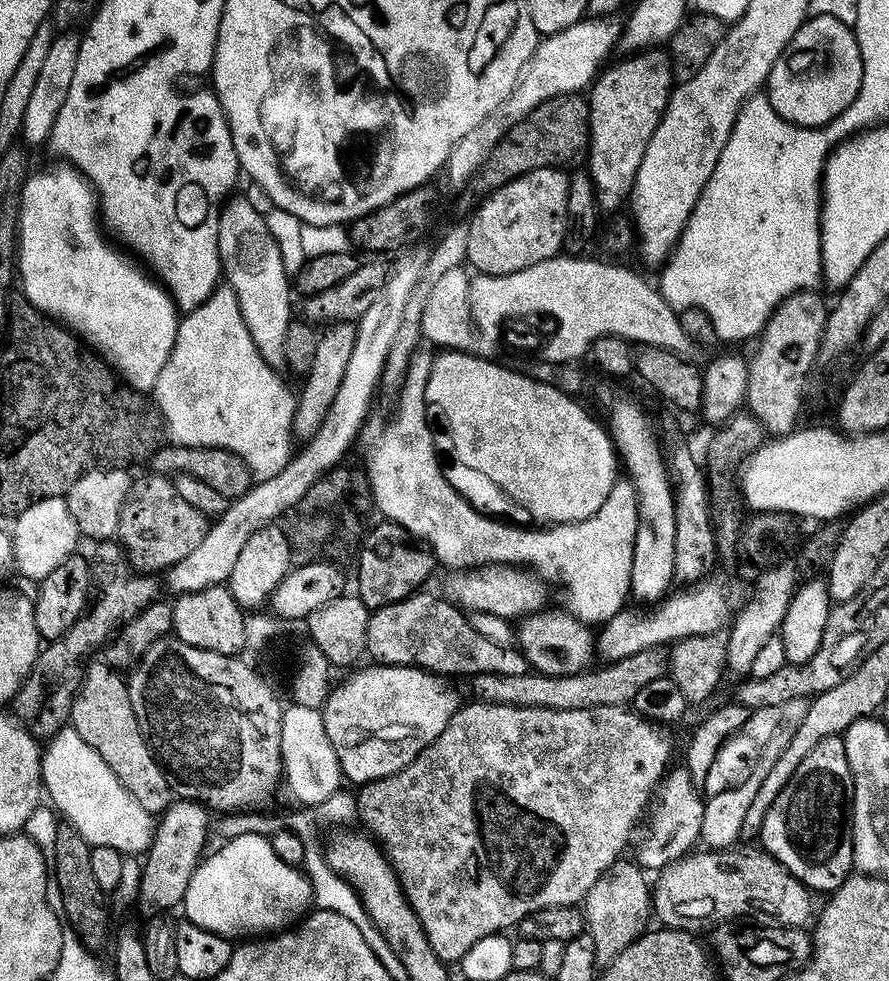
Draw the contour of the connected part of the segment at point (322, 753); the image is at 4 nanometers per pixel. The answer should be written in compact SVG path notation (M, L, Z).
M289 703L282 718L282 762L284 763L283 787L300 804L320 805L335 792L341 791L340 763L326 738L324 714L321 709Z

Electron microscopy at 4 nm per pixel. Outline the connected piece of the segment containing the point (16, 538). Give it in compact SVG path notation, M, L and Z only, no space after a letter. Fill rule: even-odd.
M55 496L34 502L33 506L19 513L13 521L14 528L10 530L14 568L24 577L39 582L50 574L67 556L77 551L78 533L74 526L74 518L70 518L68 501L64 496Z

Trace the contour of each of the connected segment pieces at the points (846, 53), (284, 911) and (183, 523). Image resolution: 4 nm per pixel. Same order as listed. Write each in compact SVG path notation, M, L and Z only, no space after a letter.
M808 18L774 62L766 95L783 120L801 128L822 128L854 102L862 82L863 62L851 27L838 18Z
M247 830L241 832L241 836L226 841L217 852L209 851L194 870L186 886L183 919L229 938L260 938L265 934L285 931L303 920L313 907L312 884L299 867L282 862L274 854L272 841L267 835L256 835Z
M147 475L133 479L132 489L122 506L116 536L137 572L160 574L185 560L198 547L198 542L206 538L210 520L182 499L169 477Z

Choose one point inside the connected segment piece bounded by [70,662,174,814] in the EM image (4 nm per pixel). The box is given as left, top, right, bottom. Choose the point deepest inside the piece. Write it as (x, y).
(101, 714)

